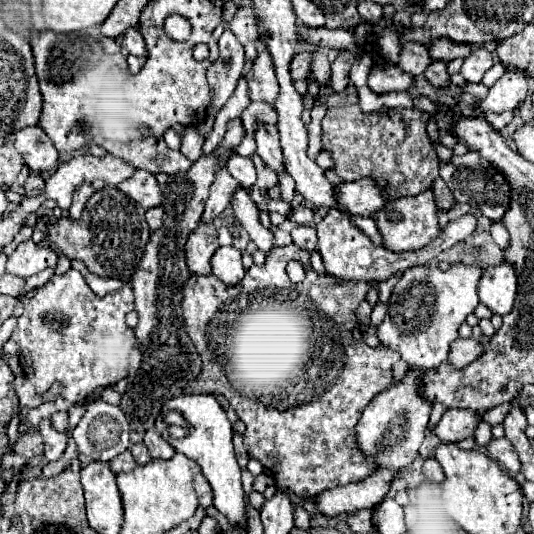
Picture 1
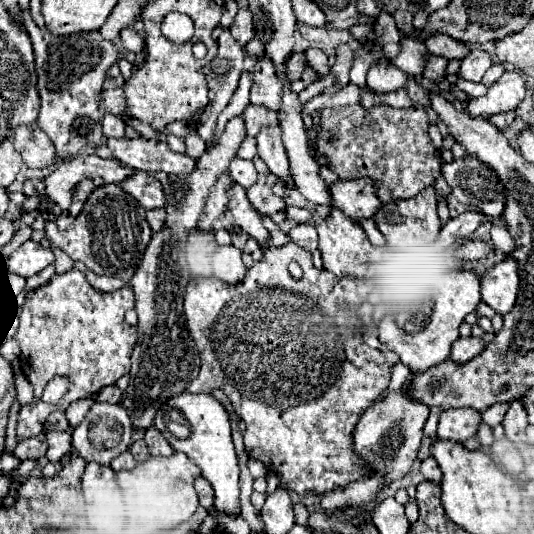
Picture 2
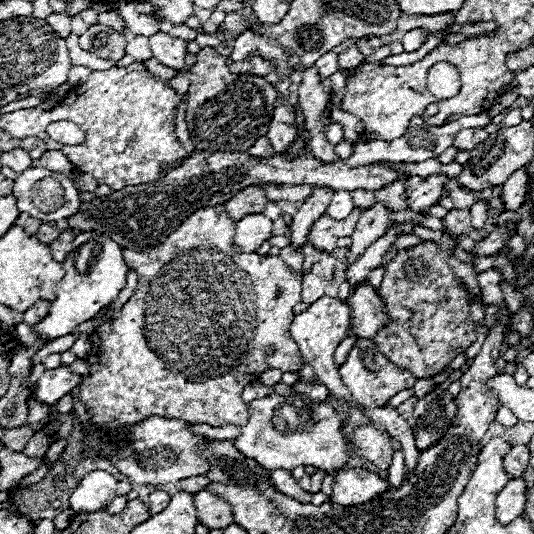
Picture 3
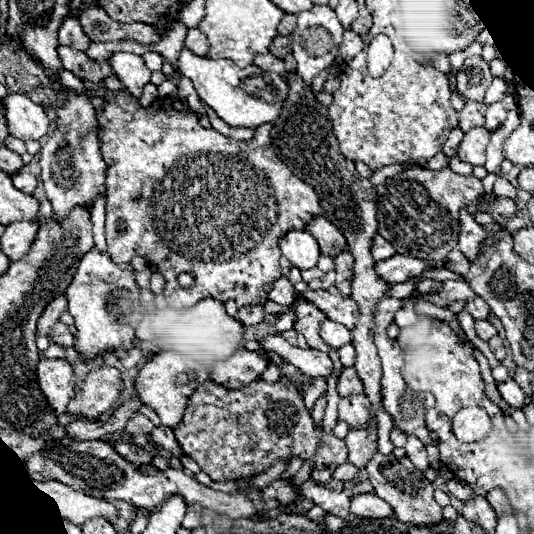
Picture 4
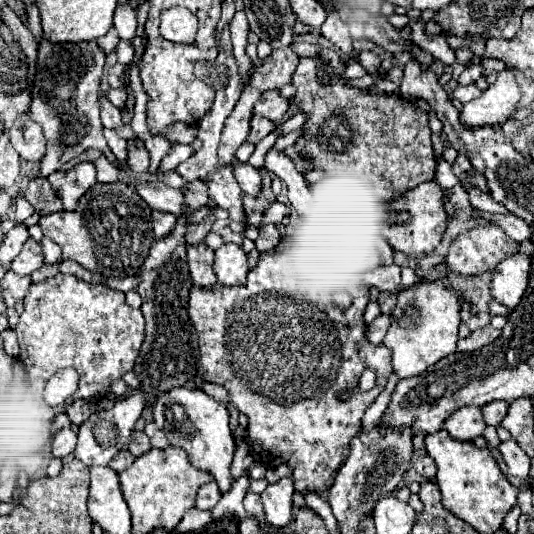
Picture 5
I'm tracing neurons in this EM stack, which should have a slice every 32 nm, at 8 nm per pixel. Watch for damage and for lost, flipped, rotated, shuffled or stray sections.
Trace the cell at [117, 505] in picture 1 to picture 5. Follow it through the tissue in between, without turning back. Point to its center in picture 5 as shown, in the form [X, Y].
[107, 506]

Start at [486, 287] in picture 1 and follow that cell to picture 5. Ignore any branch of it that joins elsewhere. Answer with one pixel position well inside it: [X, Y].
[510, 280]

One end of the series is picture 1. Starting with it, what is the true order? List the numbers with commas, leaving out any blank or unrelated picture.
1, 2, 3, 4, 5

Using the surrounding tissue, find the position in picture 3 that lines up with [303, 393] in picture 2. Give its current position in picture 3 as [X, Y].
[170, 355]

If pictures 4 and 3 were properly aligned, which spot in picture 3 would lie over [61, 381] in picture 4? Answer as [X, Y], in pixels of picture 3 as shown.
[360, 483]

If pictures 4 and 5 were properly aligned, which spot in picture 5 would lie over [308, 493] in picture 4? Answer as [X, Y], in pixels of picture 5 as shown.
[353, 54]

